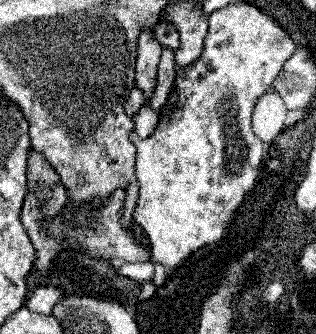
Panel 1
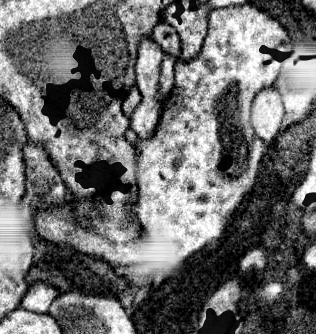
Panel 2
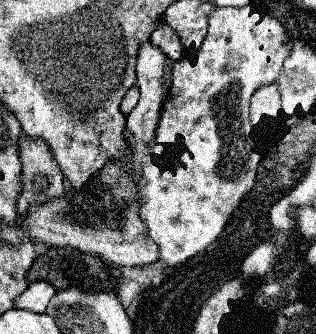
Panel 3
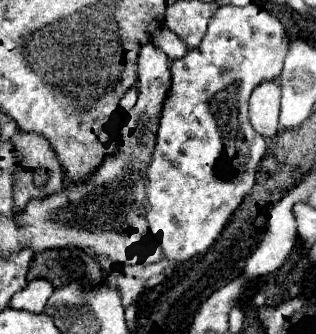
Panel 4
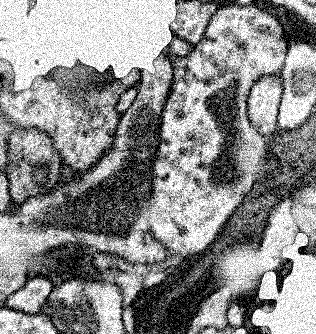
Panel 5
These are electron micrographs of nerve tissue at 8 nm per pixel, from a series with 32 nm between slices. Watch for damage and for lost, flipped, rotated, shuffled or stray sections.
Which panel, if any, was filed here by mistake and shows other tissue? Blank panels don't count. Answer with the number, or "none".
none

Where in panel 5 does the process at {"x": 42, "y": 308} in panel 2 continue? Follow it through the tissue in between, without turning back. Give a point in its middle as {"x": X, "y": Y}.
{"x": 30, "y": 299}

